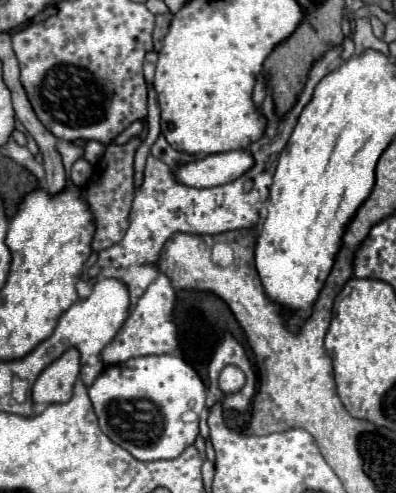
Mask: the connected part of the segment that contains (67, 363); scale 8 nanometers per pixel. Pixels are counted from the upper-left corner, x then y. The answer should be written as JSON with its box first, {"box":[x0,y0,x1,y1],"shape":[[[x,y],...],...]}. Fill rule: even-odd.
{"box":[32,347,80,403],"shape":[[[70,347],[56,361],[52,361],[36,379],[32,387],[34,403],[64,403],[72,397],[72,389],[80,373],[80,353]]]}

